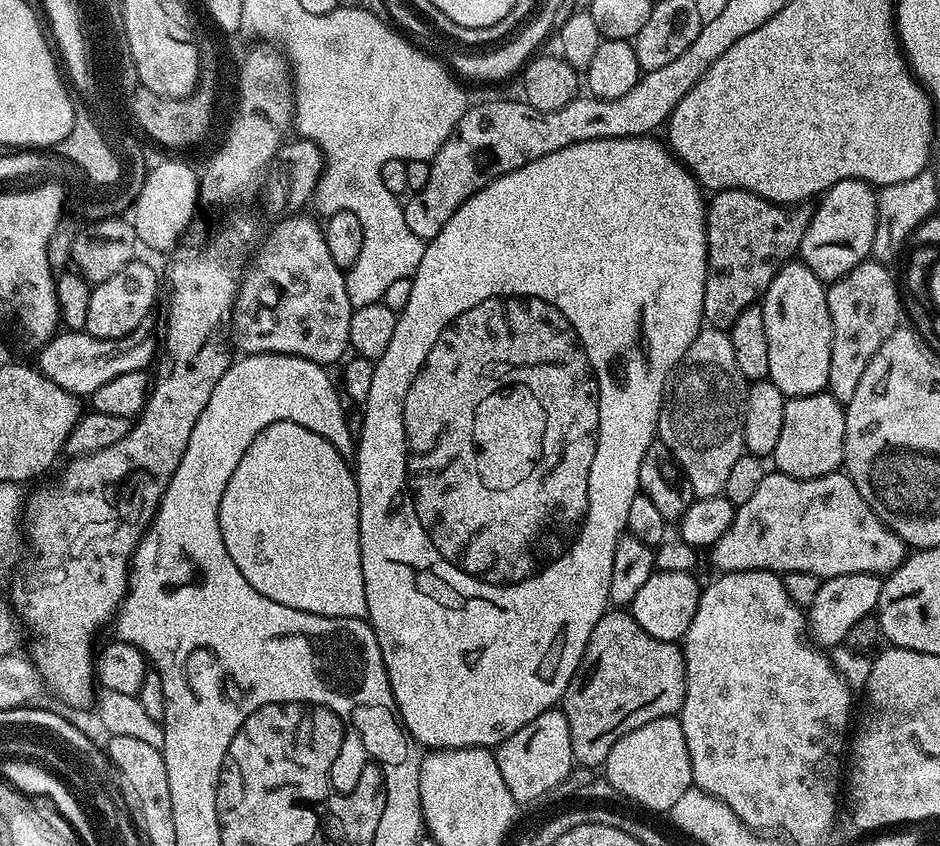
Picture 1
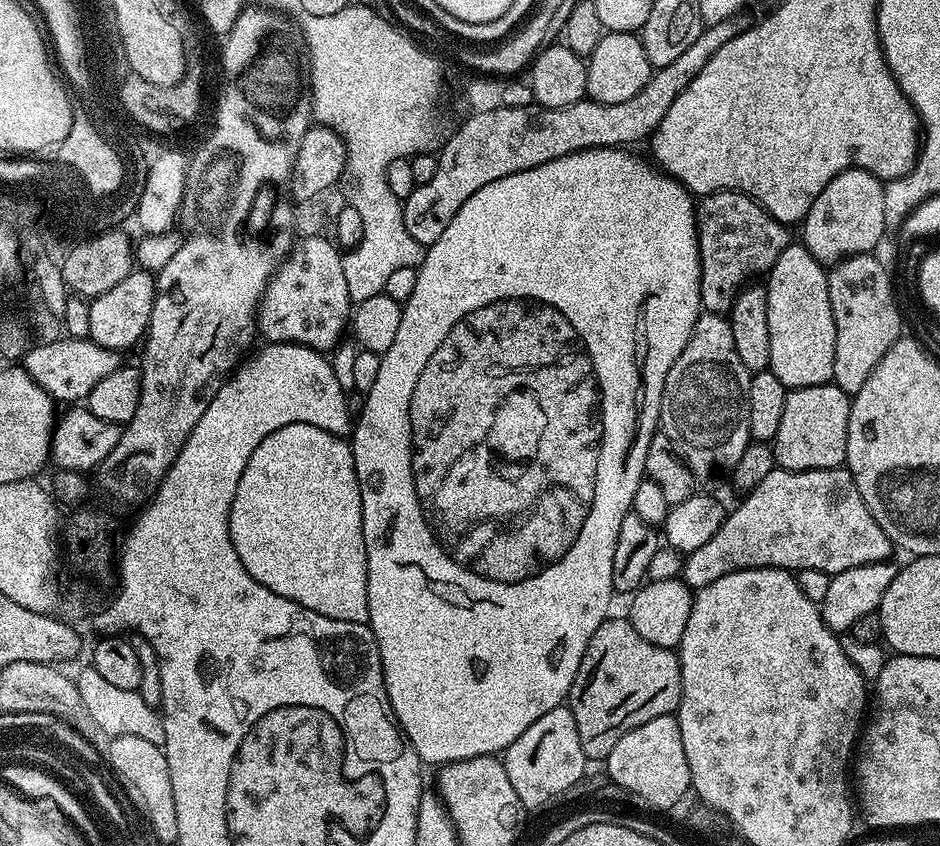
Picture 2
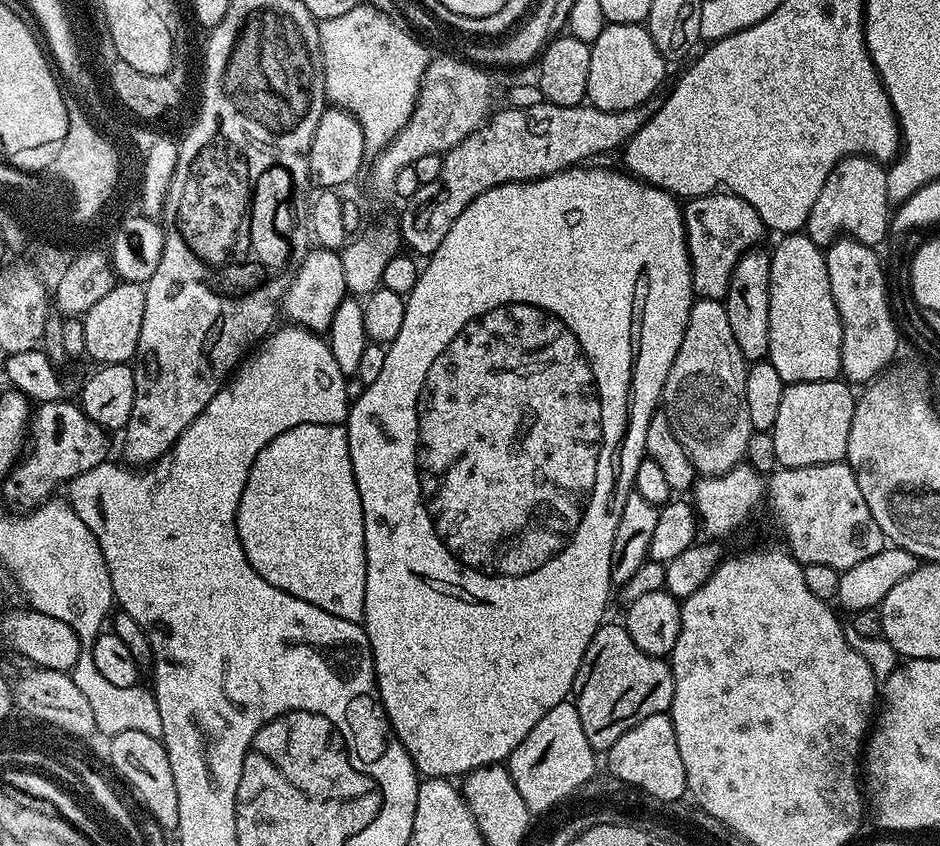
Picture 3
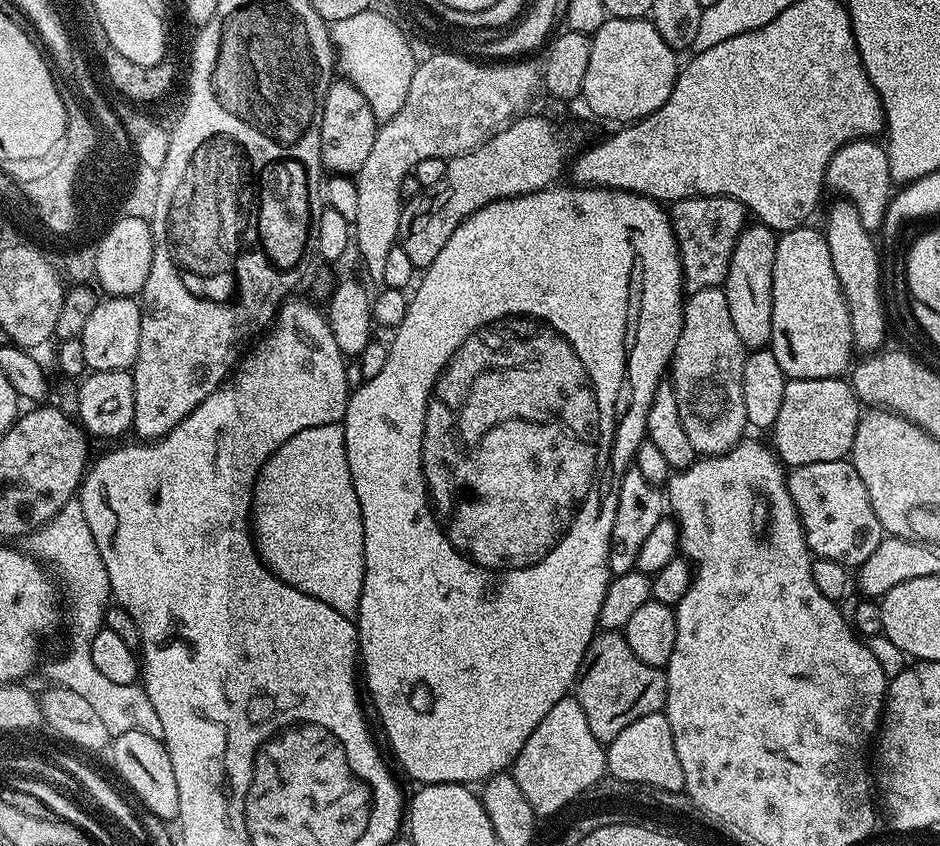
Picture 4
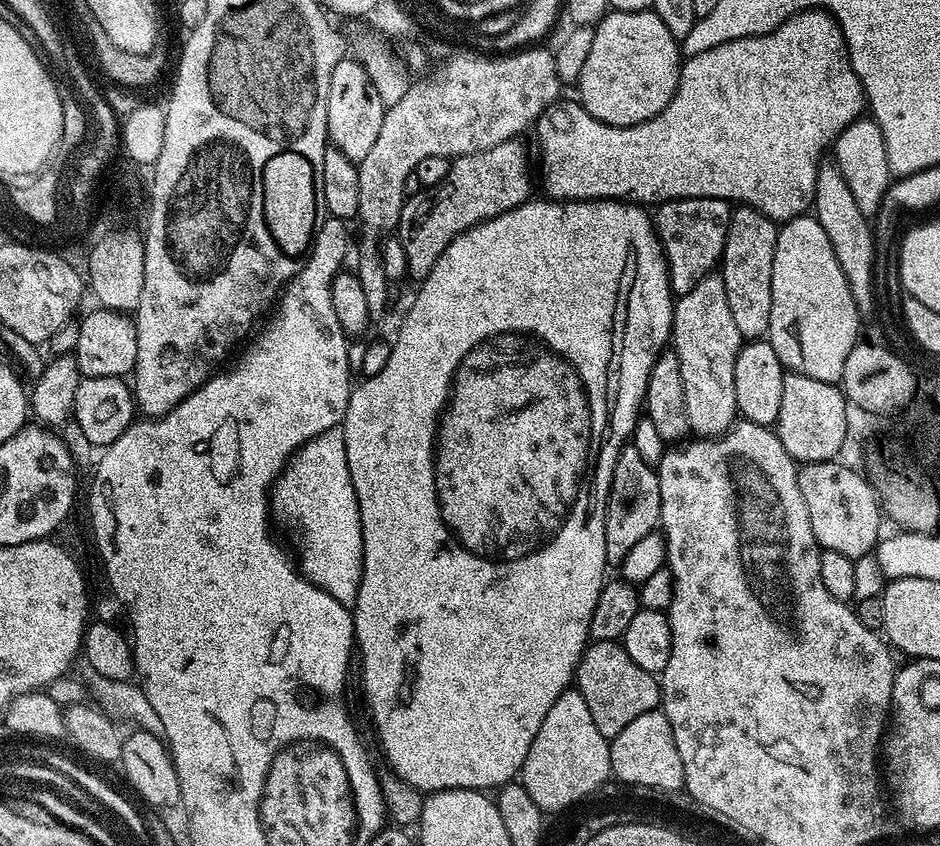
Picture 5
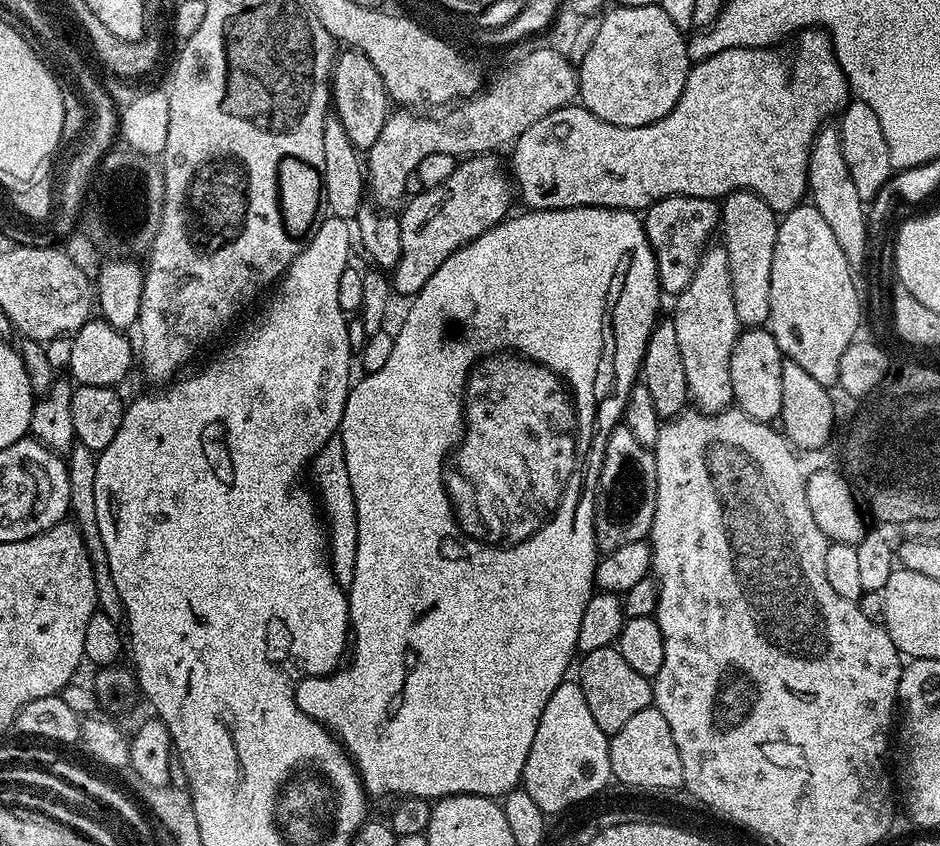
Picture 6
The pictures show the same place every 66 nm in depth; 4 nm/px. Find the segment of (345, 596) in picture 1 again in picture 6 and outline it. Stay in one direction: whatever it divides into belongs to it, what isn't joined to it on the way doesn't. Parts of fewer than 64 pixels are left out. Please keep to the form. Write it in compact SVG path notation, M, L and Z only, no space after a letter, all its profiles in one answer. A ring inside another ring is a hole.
M338 436L332 437L324 444L322 450L311 461L310 472L320 492L324 506L324 520L328 535L328 550L330 553L330 567L333 576L340 586L347 588L354 578L354 562L357 560L358 524L357 503L354 502L353 491L350 490L349 475L346 471L345 451Z

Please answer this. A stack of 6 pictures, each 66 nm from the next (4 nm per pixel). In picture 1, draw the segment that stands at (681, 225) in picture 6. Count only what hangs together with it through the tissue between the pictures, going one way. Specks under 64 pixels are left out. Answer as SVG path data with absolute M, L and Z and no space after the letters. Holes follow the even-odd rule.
M726 188L715 193L716 196L707 201L706 211L704 213L704 227L708 229L706 234L706 246L708 247L708 261L706 262L706 290L702 298L702 310L704 311L704 324L710 328L723 328L730 330L734 326L734 322L738 322L738 314L742 314L742 310L746 310L751 304L757 303L763 297L764 291L770 286L770 282L774 282L774 274L778 274L778 270L783 264L789 263L799 253L800 243L802 242L802 234L806 234L806 226L812 220L813 209L808 206L785 206L775 204L766 198L762 198L753 192L746 190L738 190L737 188Z

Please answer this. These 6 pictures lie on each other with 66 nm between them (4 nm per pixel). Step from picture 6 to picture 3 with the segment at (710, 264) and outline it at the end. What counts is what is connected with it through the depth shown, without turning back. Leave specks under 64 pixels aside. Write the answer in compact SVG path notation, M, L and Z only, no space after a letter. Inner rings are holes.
M697 299L690 310L682 346L678 346L678 354L670 366L670 374L666 374L662 411L668 415L668 421L678 442L682 442L682 450L686 450L690 462L701 477L721 476L723 472L735 468L747 457L744 455L748 452L748 443L751 442L752 436L754 437L754 429L750 422L750 406L746 406L748 369L749 365L742 350L738 350L738 342L734 342L730 318L723 303L718 300Z

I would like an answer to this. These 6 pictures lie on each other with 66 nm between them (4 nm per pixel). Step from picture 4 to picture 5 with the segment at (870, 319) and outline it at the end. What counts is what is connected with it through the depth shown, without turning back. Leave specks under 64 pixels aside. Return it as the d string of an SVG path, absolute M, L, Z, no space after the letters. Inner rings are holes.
M821 163L816 179L816 198L814 201L816 221L826 230L826 238L834 246L834 254L842 266L842 274L846 274L846 282L852 291L856 307L861 313L868 314L874 308L873 295L873 225L869 217L858 210L858 202L854 194L850 194L850 186L842 178L840 169L835 163Z

